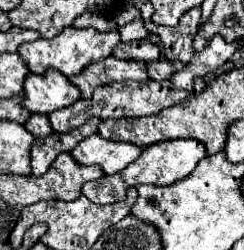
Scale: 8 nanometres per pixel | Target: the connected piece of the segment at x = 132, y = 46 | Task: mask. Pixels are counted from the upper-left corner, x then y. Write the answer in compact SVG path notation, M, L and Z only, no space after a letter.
M137 40L137 42L121 42L113 48L113 56L119 60L141 60L153 62L159 58L159 48L151 40Z

